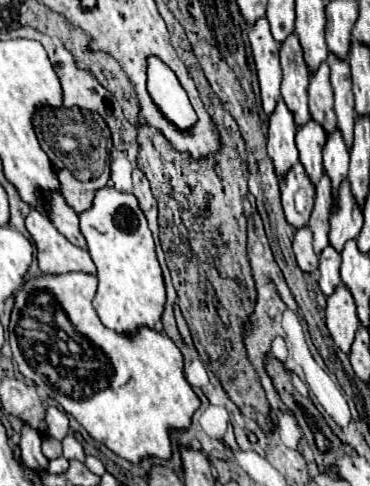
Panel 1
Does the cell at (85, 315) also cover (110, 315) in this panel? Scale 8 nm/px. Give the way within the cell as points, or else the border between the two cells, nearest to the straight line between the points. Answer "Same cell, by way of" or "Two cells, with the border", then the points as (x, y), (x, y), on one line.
Two cells, with the border (98, 288), (93, 300), (97, 316), (99, 316), (101, 322), (107, 328), (114, 330), (118, 335), (128, 337)

